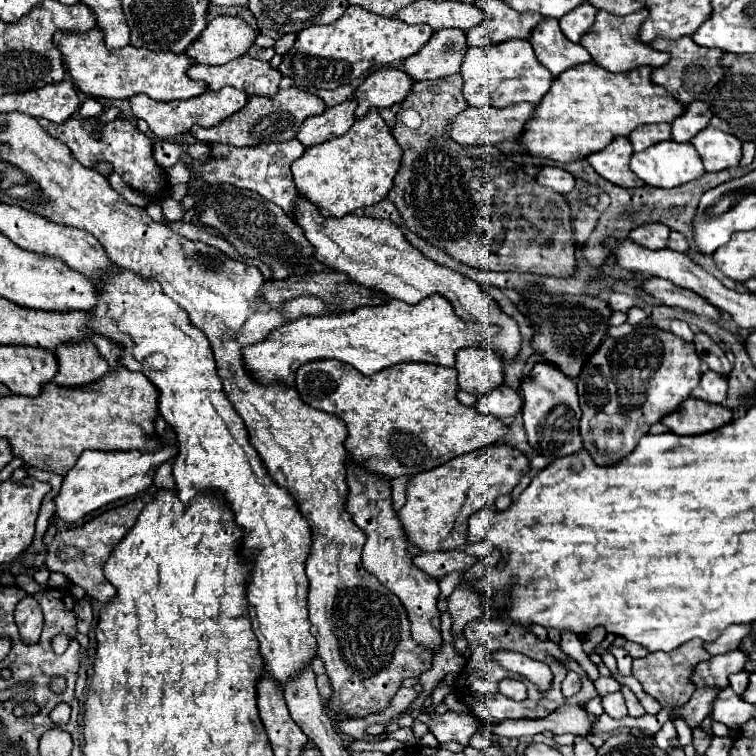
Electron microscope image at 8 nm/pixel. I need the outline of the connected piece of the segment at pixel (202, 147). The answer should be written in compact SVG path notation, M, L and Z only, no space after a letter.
M196 142L196 144L186 146L186 152L188 152L194 160L204 160L204 158L208 158L208 150L210 150L210 146L204 144L204 142Z

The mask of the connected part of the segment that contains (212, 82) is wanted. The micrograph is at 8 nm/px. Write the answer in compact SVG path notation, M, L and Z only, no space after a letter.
M248 54L222 64L222 66L208 66L208 64L194 64L188 70L192 80L202 80L208 84L210 90L220 90L224 86L238 88L248 96L270 96L278 92L280 84L280 70L272 68L268 62L252 58Z

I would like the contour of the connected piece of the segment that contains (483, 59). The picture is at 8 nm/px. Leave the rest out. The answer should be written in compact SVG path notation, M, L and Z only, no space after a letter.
M508 40L488 48L470 46L460 70L464 78L462 94L470 106L512 106L520 102L538 104L552 84L552 74L538 62L528 40Z

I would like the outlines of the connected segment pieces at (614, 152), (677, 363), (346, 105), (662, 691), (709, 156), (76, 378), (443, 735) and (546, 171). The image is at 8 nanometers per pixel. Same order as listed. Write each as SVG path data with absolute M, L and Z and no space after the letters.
M614 138L608 148L590 154L588 162L602 178L606 178L616 186L622 186L622 188L642 186L644 182L640 182L640 178L630 170L630 156L632 156L630 144L628 140L626 142L620 142L620 140L624 138Z
M646 328L618 340L606 338L600 348L586 358L578 376L582 410L580 436L584 450L600 466L624 460L632 454L638 440L648 434L652 424L690 396L700 376L702 360L696 354L694 342L686 342L668 330Z
M344 100L338 106L326 108L324 114L304 120L296 138L308 148L322 144L324 140L342 136L346 130L350 130L354 122L354 110L356 110L356 100Z
M690 640L684 646L668 652L656 652L656 654L648 654L646 658L636 658L634 666L632 666L632 674L634 678L642 684L644 692L650 694L652 698L656 698L662 706L680 706L686 704L692 696L692 692L696 690L694 682L692 682L692 674L696 670L696 664L702 660L710 660L712 656L704 650L704 642L702 640Z
M704 128L696 138L692 138L706 172L718 172L730 166L738 166L742 158L742 142L718 128Z
M62 346L56 350L56 358L60 362L60 370L52 380L56 386L92 384L110 372L108 364L96 354L96 346Z
M446 712L442 716L432 714L432 722L428 724L428 728L438 738L440 744L460 742L462 746L468 746L472 734L476 732L476 722L468 714Z
M544 166L540 170L540 174L536 176L536 180L540 186L552 188L560 194L568 194L574 188L574 176L562 168L556 168L556 166Z

